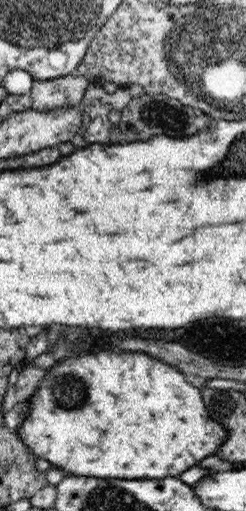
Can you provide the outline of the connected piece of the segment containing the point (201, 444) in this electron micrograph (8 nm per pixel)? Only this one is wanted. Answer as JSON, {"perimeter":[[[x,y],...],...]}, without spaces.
{"perimeter":[[[122,351],[121,354],[114,352],[87,352],[57,362],[51,368],[48,368],[46,374],[42,377],[39,387],[33,392],[29,398],[27,411],[23,414],[22,422],[16,429],[20,434],[22,441],[26,446],[37,455],[37,458],[48,460],[52,467],[64,470],[65,474],[85,475],[90,474],[94,478],[118,478],[131,479],[134,478],[166,478],[166,476],[176,476],[182,474],[188,468],[192,468],[194,464],[198,464],[204,456],[212,456],[216,452],[220,452],[222,444],[230,438],[229,429],[224,423],[218,422],[216,419],[210,418],[209,411],[206,410],[200,388],[190,385],[184,373],[181,373],[174,367],[166,365],[164,362],[156,358],[150,357],[148,354],[140,352]]]}

